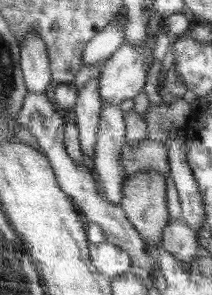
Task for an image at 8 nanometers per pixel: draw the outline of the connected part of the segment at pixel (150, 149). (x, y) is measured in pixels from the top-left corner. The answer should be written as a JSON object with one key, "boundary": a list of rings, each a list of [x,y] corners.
{"boundary":[[[145,138],[137,148],[123,146],[121,166],[125,174],[137,176],[139,172],[157,172],[159,176],[171,176],[169,160],[167,160],[167,144]]]}

